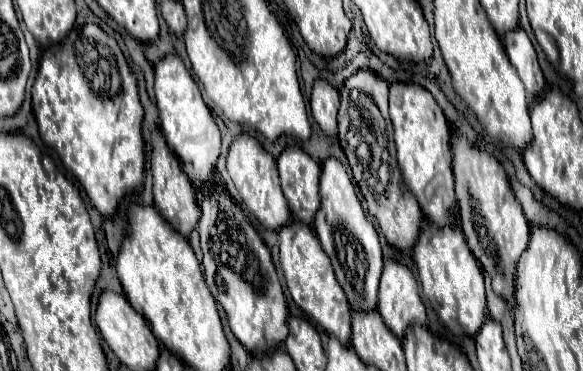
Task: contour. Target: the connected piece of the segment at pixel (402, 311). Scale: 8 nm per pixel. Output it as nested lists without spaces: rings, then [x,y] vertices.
[[[387,260],[379,284],[379,314],[389,330],[401,338],[413,322],[425,322],[425,304],[419,296],[419,284],[409,266],[397,260]]]

